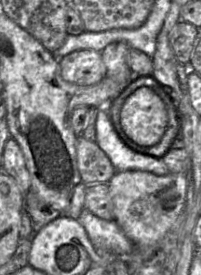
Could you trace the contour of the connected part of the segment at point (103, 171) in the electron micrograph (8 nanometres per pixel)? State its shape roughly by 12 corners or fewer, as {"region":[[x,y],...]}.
{"region":[[78,135],[78,170],[85,185],[116,173],[96,142]]}

